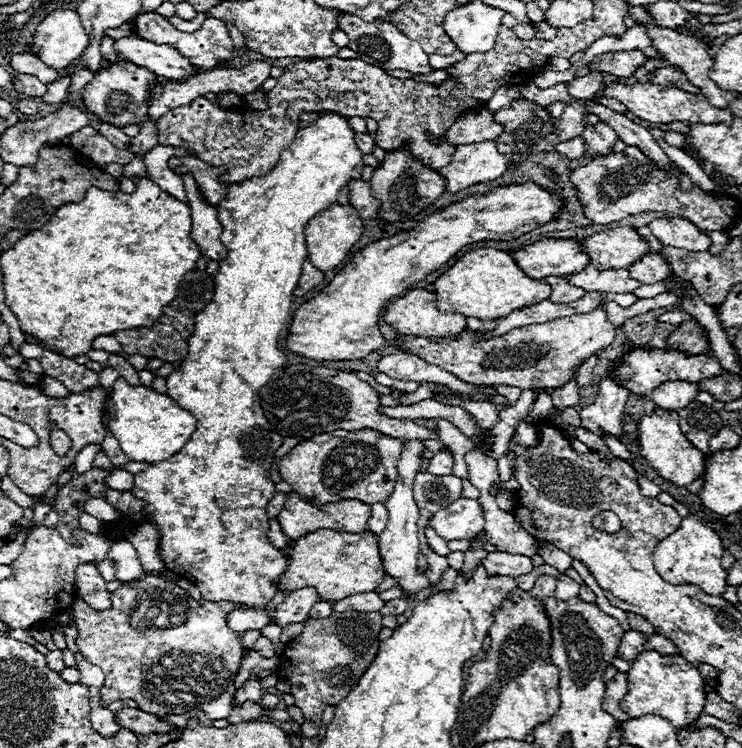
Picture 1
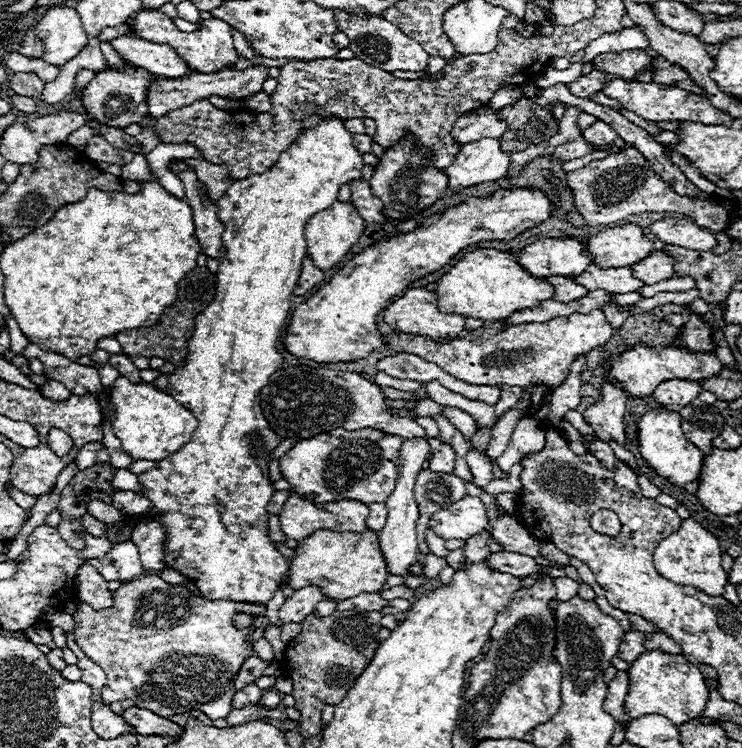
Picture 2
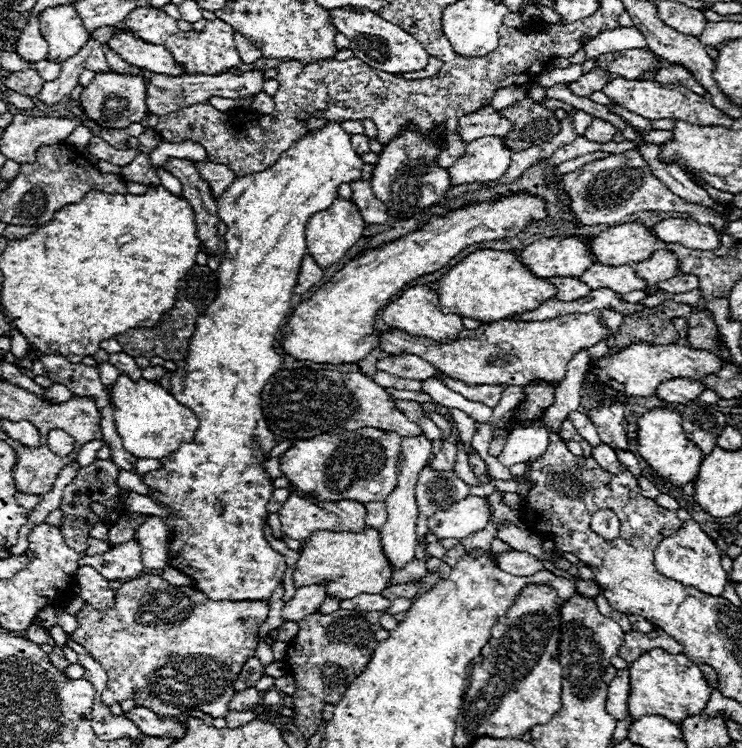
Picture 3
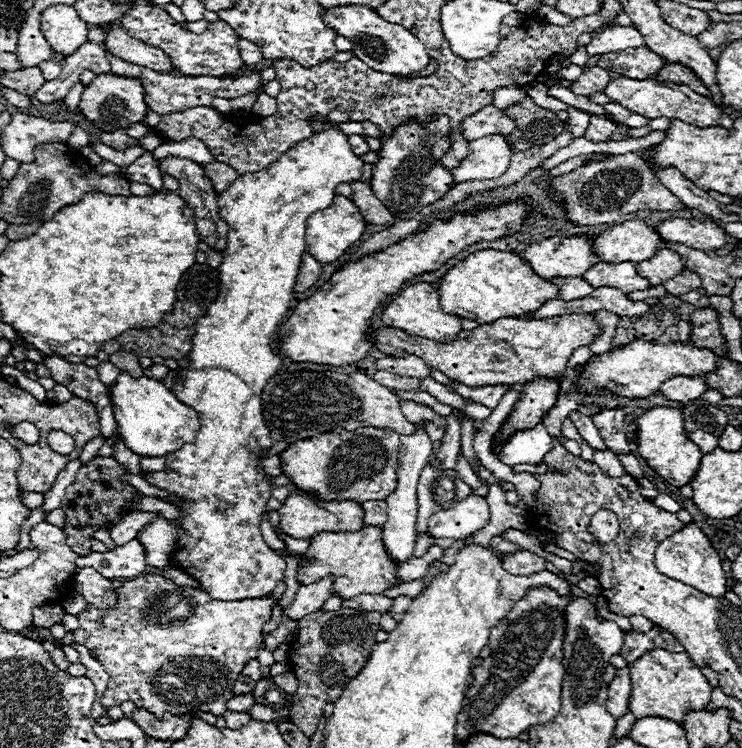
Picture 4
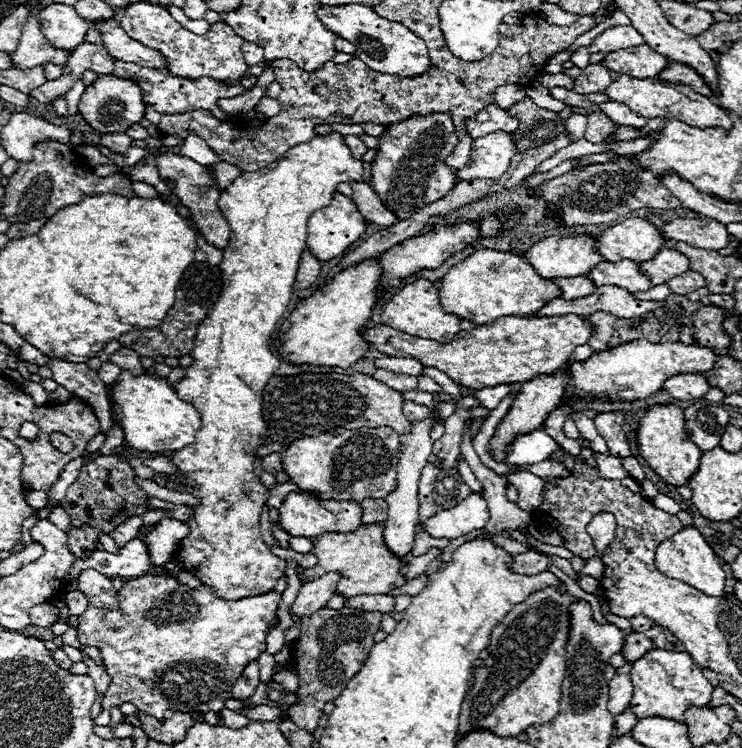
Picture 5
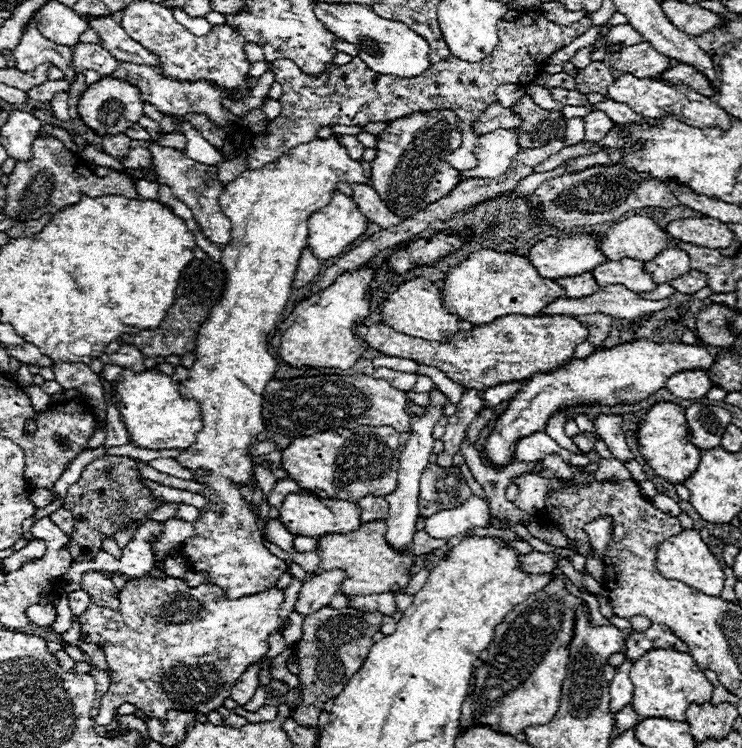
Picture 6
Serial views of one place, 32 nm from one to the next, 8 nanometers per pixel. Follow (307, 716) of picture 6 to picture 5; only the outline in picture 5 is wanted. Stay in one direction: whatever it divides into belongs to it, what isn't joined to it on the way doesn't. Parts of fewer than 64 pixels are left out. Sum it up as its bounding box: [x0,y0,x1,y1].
[288,608,382,732]

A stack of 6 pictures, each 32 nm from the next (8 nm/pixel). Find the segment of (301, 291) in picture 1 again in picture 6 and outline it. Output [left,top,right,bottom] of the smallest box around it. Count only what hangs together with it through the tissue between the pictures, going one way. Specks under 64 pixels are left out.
[294,248,320,288]

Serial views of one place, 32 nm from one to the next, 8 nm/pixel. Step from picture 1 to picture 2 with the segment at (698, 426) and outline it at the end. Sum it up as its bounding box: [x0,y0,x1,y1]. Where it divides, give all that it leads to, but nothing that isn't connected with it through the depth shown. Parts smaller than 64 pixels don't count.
[678,400,724,454]

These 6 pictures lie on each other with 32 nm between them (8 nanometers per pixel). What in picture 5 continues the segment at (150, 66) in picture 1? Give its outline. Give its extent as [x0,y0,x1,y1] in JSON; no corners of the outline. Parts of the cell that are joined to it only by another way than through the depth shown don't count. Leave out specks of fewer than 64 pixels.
[94,20,166,70]

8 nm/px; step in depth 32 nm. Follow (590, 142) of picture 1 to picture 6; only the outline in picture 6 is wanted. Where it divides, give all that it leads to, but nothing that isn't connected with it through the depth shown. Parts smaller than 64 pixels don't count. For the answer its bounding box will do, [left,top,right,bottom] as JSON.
[584,110,614,142]

